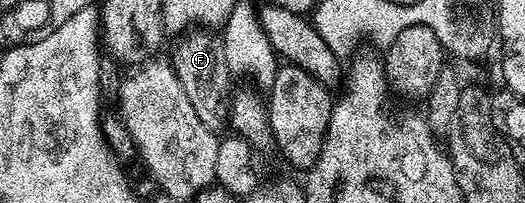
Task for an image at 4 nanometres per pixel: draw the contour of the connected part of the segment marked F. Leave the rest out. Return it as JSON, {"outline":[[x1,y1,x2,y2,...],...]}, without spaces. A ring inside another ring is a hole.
{"outline":[[195,30,184,35,173,52,171,65,196,111,197,118,214,133,227,128,230,115,230,102,233,98,231,79,233,73,228,68,222,35,205,30]]}

